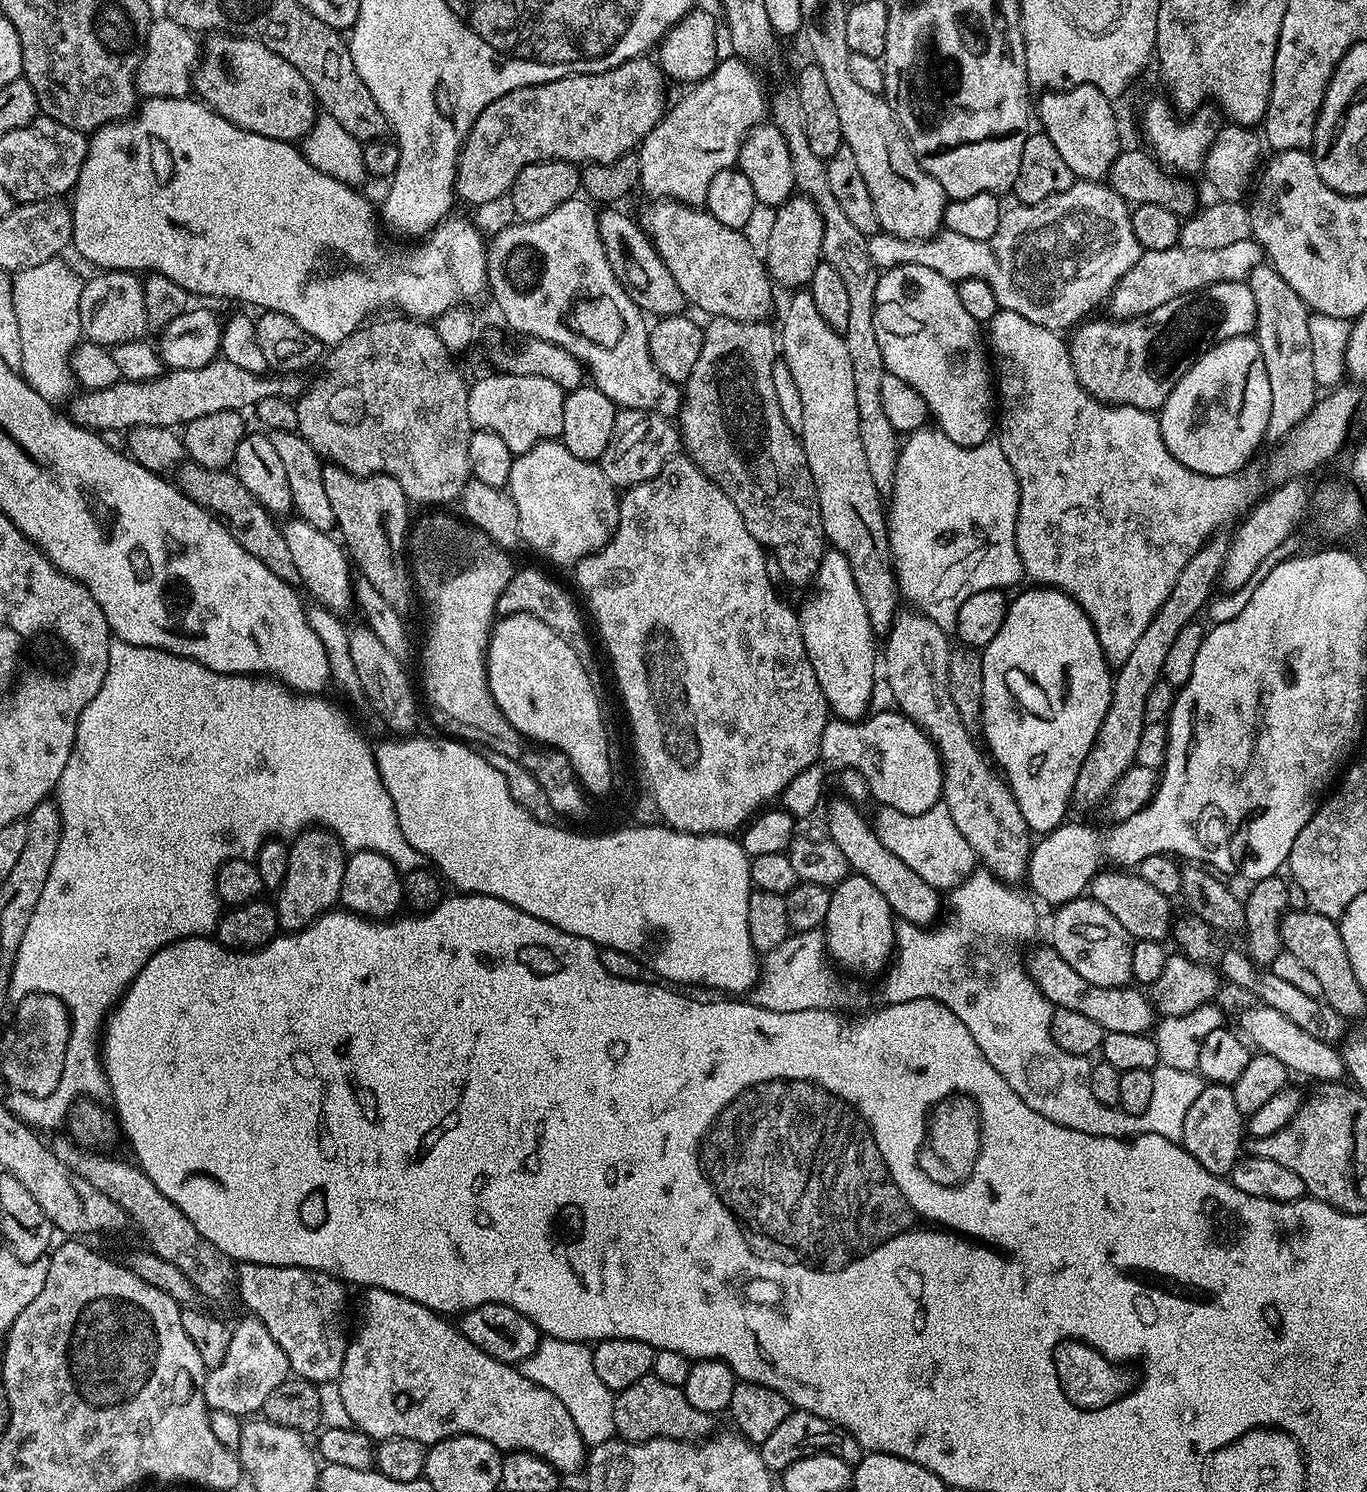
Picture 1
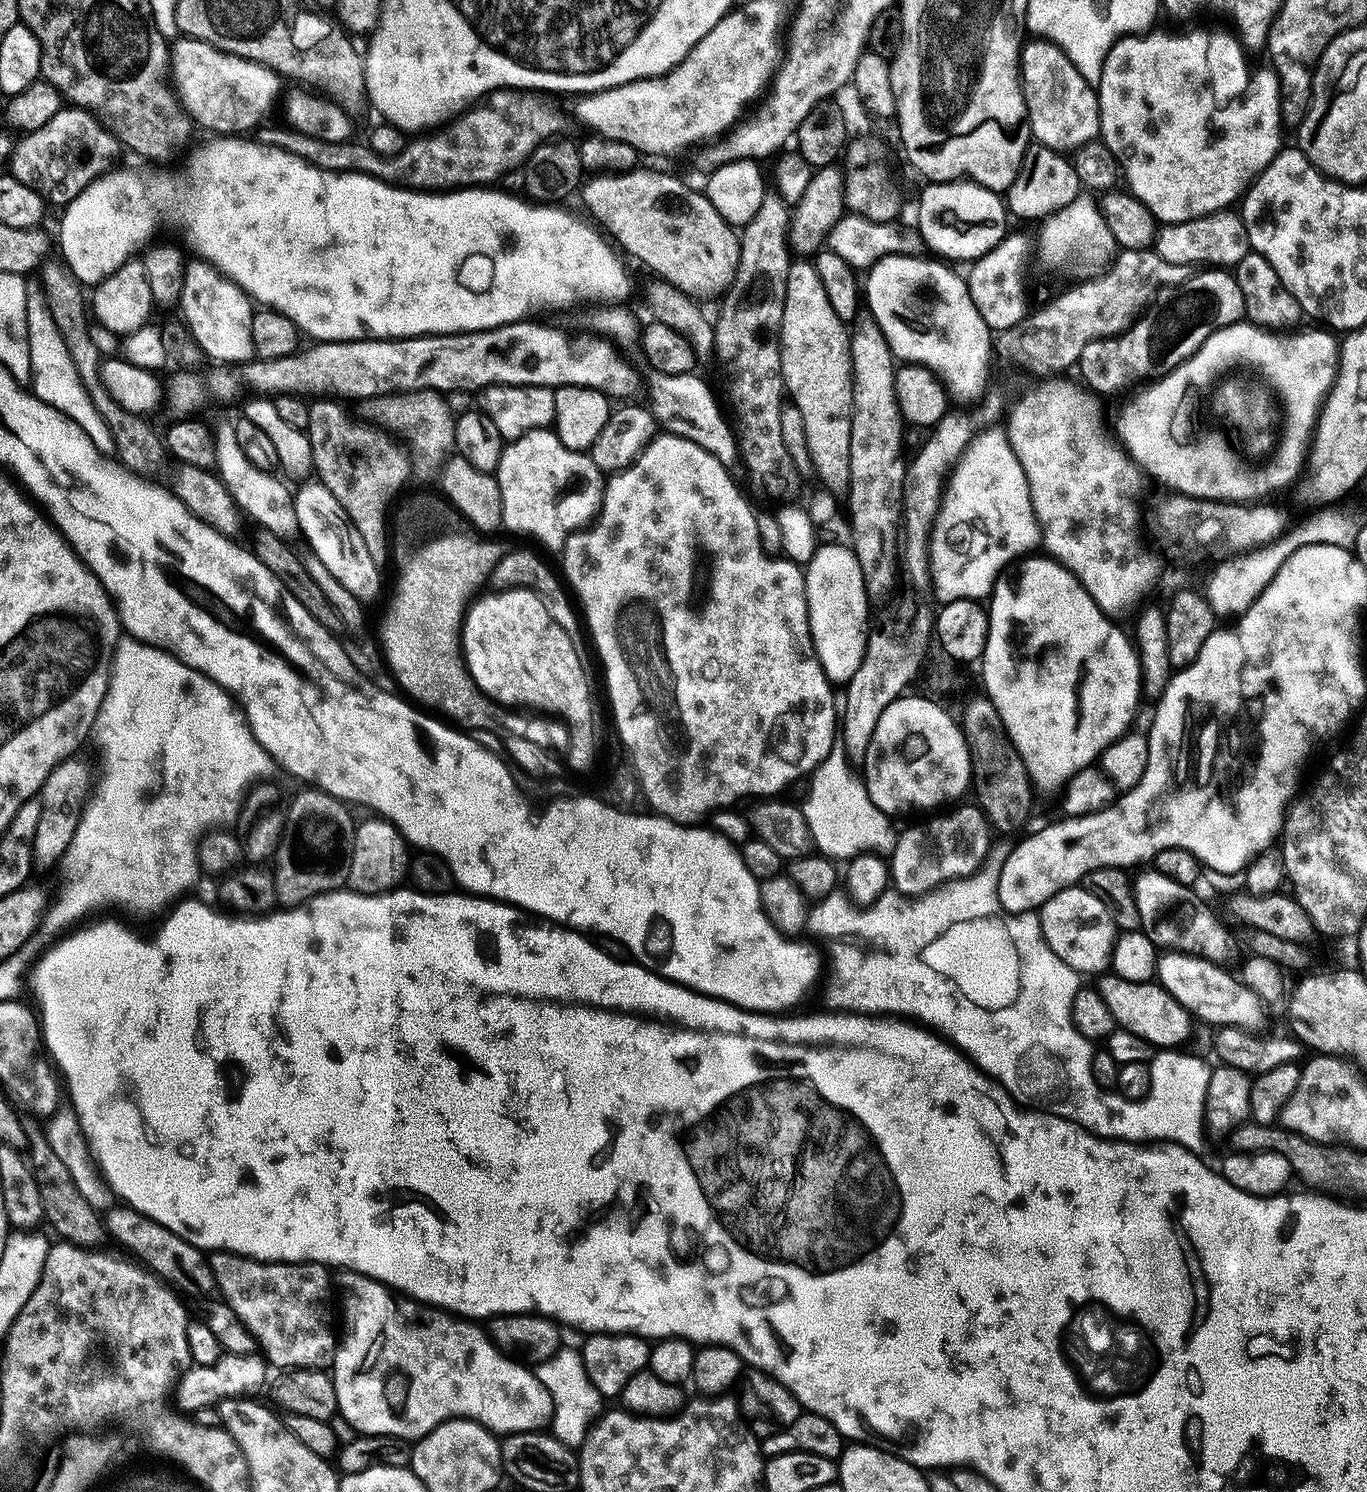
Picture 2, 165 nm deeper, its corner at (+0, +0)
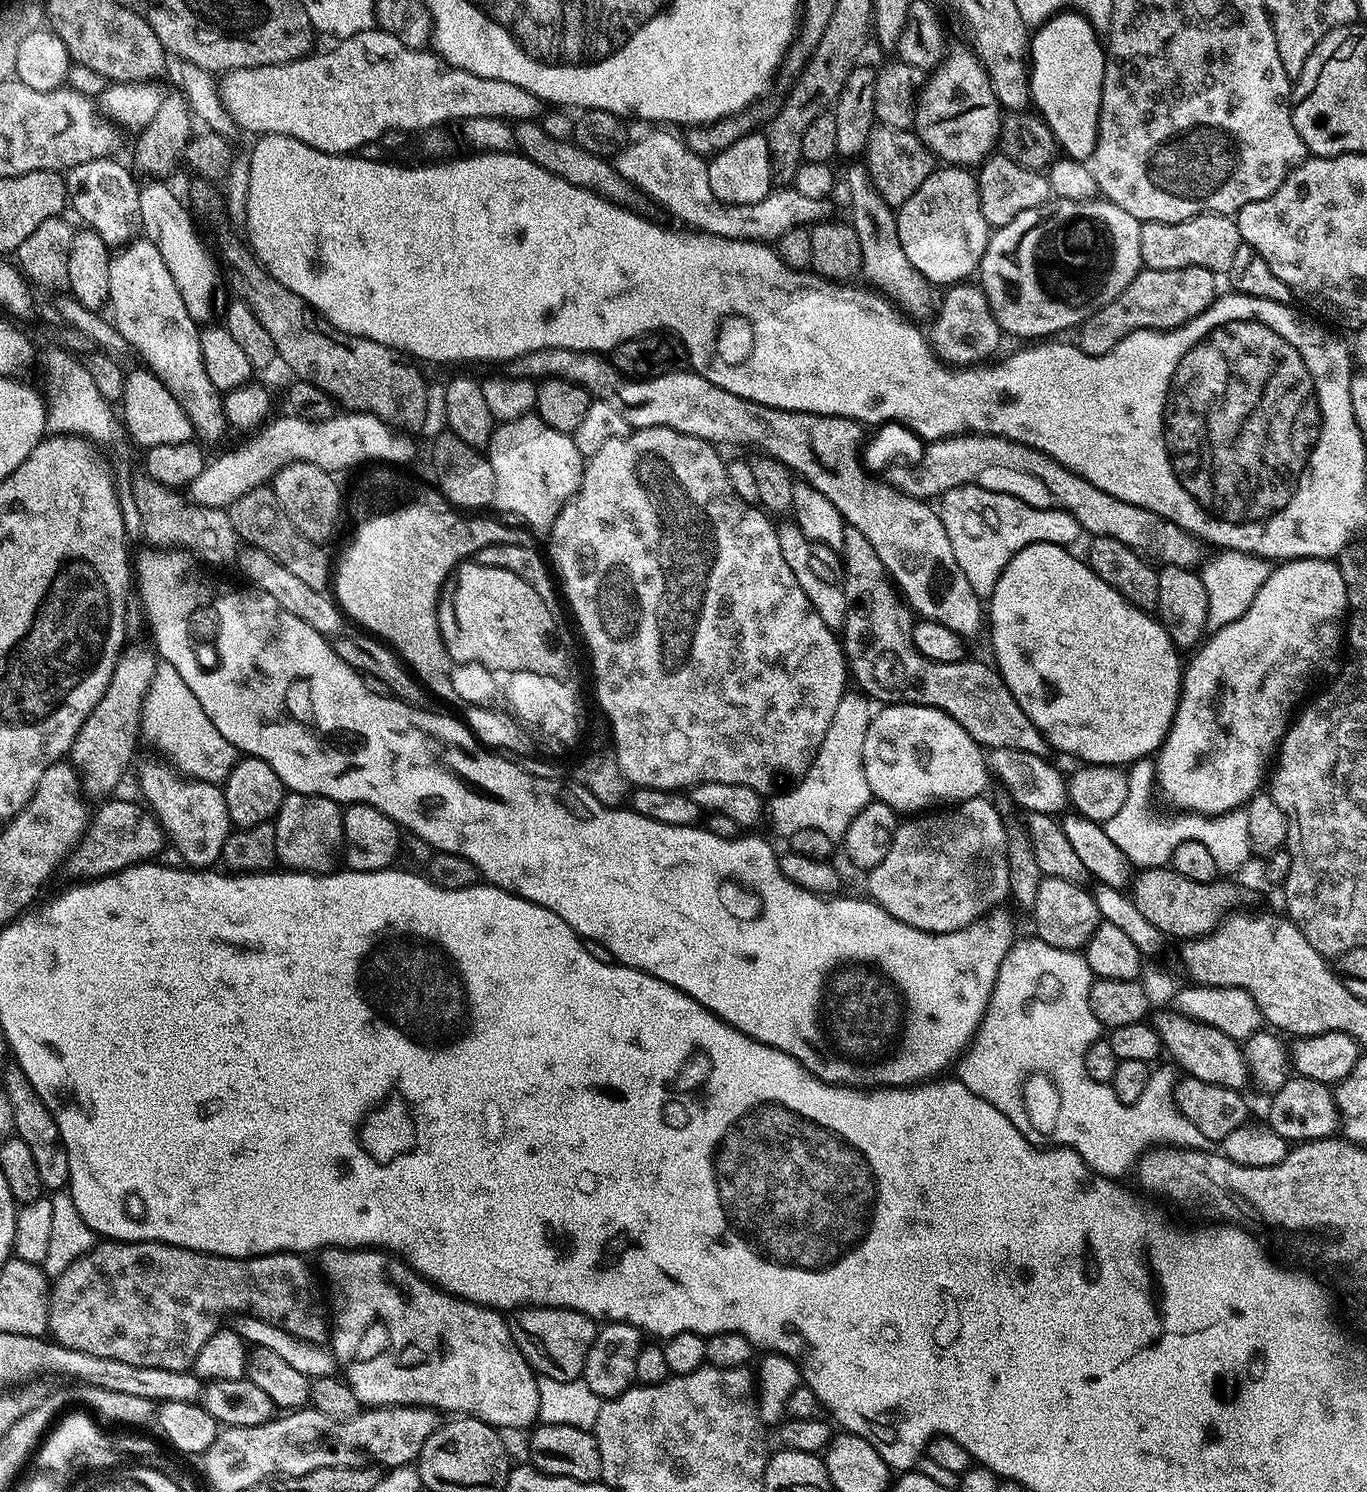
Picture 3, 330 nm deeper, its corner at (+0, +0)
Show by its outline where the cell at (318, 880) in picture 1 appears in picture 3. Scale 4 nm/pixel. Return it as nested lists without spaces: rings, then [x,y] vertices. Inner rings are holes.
[[[289,791],[276,814],[276,859],[285,869],[331,876],[344,858],[344,813],[341,805],[325,796]]]

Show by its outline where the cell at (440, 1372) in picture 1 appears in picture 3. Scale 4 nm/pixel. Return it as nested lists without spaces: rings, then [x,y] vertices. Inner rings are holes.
[[[326,1248],[319,1253],[320,1268],[324,1271],[324,1276],[328,1279],[328,1288],[332,1291],[332,1300],[330,1296],[330,1352],[335,1357],[335,1363],[338,1365],[339,1371],[342,1373],[343,1379],[348,1381],[350,1390],[354,1390],[354,1394],[358,1398],[358,1402],[362,1406],[367,1406],[369,1409],[373,1408],[394,1408],[403,1406],[405,1408],[431,1408],[437,1413],[445,1414],[444,1412],[452,1412],[448,1414],[459,1414],[460,1416],[473,1416],[475,1420],[486,1422],[492,1428],[497,1430],[505,1430],[504,1428],[524,1428],[528,1430],[537,1423],[540,1414],[540,1403],[538,1402],[538,1386],[536,1381],[538,1379],[537,1373],[533,1372],[532,1367],[526,1362],[526,1358],[522,1358],[522,1354],[518,1350],[518,1346],[512,1341],[512,1335],[508,1329],[508,1321],[497,1309],[483,1308],[481,1304],[472,1304],[469,1300],[459,1300],[457,1296],[451,1296],[449,1292],[444,1292],[430,1281],[419,1276],[418,1273],[409,1270],[407,1267],[400,1266],[397,1272],[392,1272],[393,1257],[384,1250],[345,1250],[342,1248]]]

